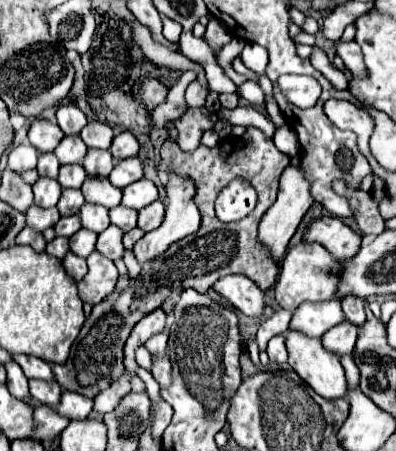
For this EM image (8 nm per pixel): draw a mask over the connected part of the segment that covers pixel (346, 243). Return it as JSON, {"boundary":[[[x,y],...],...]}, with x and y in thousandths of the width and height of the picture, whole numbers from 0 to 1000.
{"boundary":[[[841,479],[795,488],[775,506],[765,537],[816,541],[816,550],[826,550],[836,568],[856,581],[891,572],[912,550],[912,523],[891,514],[881,501],[871,501],[861,483],[841,483]]]}

